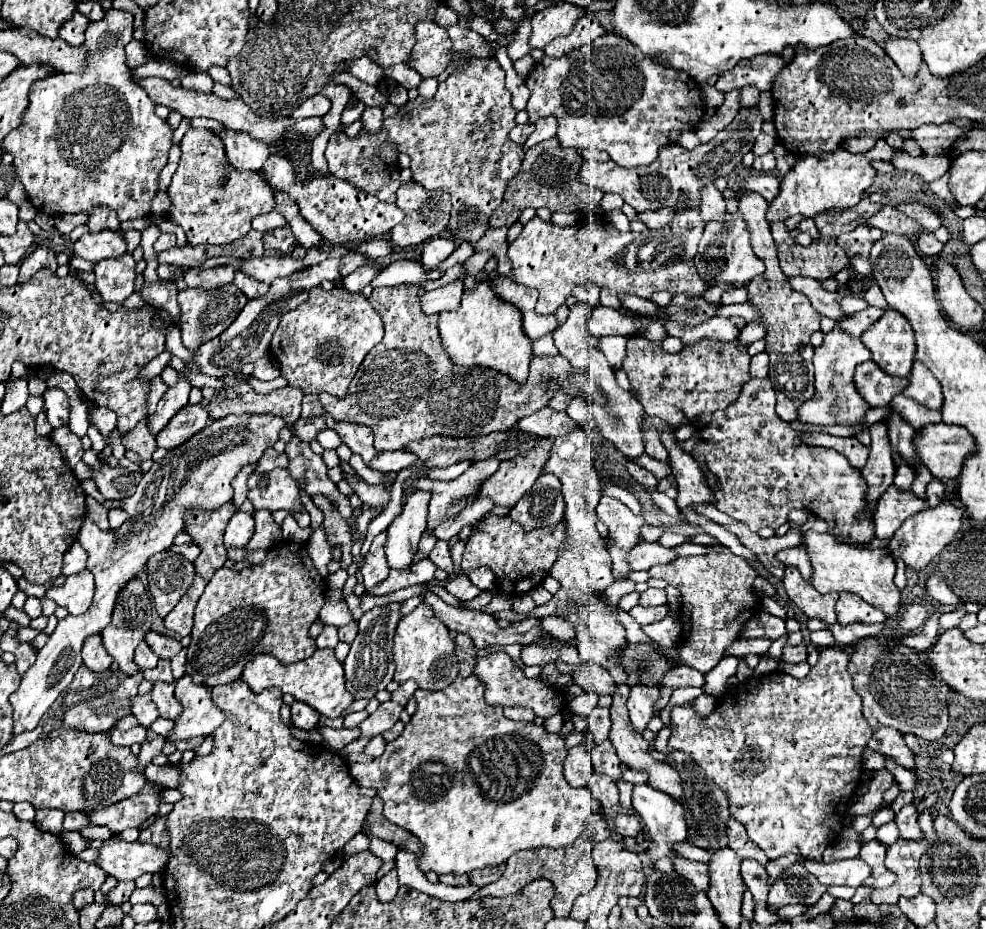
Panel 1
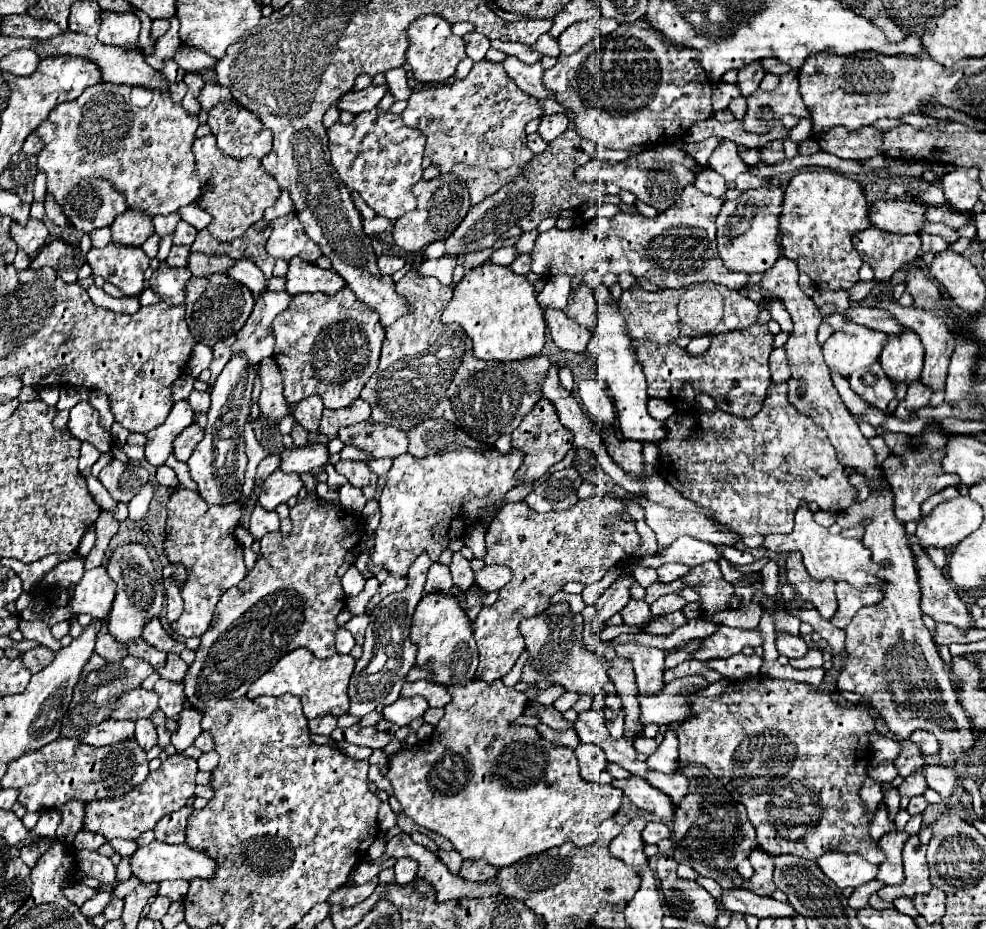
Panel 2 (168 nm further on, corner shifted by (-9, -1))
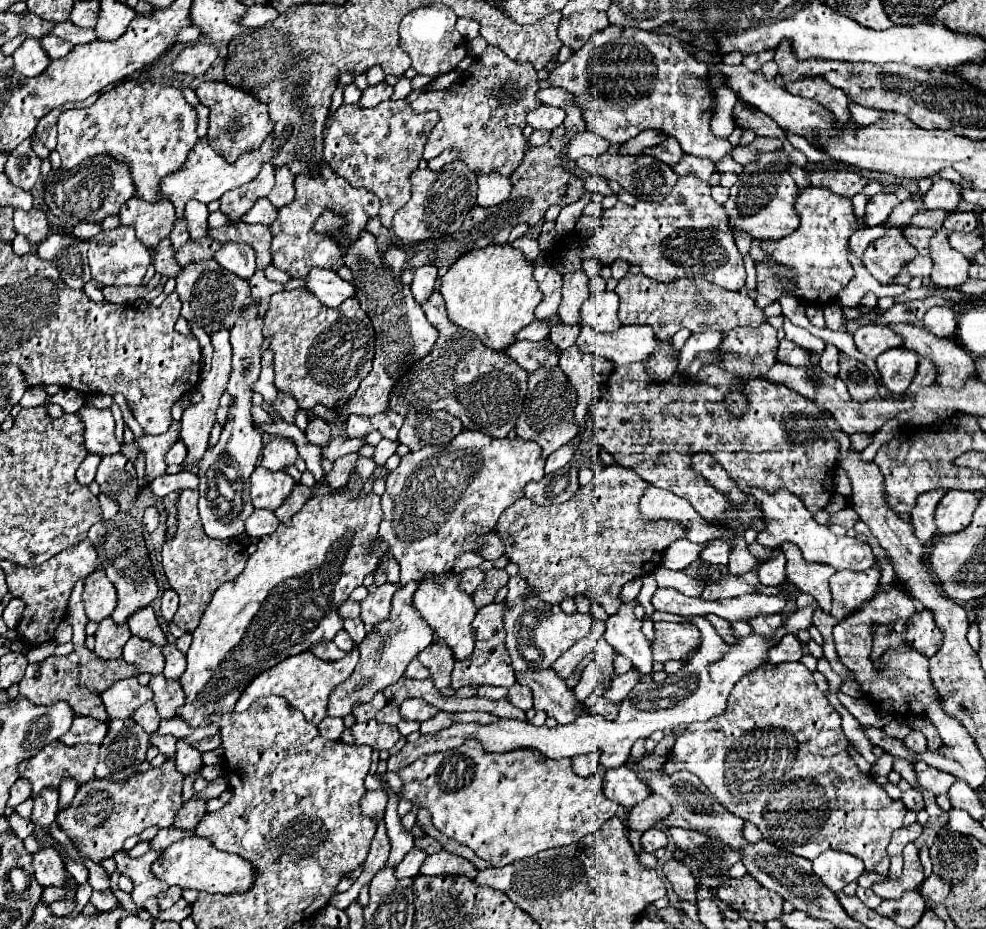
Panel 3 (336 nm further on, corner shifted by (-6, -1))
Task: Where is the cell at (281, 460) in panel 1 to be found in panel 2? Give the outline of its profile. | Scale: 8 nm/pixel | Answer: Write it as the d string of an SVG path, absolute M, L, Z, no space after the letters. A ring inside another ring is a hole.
M316 444L316 446L306 446L306 448L294 448L294 450L284 450L282 452L282 470L284 472L312 472L328 464L328 446L326 444Z

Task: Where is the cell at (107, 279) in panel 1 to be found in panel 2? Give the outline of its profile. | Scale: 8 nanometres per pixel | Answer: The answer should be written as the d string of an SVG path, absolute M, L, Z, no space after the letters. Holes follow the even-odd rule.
M110 242L104 248L90 248L86 260L96 276L118 286L126 296L144 290L144 272L150 266L150 258L142 248Z

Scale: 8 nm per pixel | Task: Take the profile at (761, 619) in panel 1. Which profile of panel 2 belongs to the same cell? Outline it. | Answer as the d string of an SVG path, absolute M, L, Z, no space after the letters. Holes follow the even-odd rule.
M722 626L716 634L702 640L702 644L692 652L694 660L708 662L716 658L730 658L738 654L744 646L762 646L760 630L740 630Z

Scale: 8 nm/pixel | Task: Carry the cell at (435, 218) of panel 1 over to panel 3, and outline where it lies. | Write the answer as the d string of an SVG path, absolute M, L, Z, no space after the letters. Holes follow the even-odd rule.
M459 160L445 164L439 172L431 172L429 168L415 170L411 176L411 200L393 216L393 232L403 244L437 240L453 234L457 228L461 228L469 208L475 206L475 196L477 176Z

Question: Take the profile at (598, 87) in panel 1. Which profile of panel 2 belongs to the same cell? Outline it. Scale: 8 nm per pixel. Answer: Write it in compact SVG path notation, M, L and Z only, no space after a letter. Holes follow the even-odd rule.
M620 24L608 36L596 36L584 44L576 54L558 56L558 62L544 72L544 86L556 94L556 102L570 108L576 114L574 128L582 138L592 140L596 146L612 150L628 150L634 146L664 144L686 134L696 122L714 114L712 110L712 84L700 64L696 64L696 52L692 48L676 48L668 40L660 40L652 28L640 28L634 24Z

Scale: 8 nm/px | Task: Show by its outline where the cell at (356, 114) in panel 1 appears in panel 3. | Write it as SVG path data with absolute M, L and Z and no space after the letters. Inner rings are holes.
M379 82L375 86L369 86L367 90L363 90L361 98L359 98L359 106L361 108L369 108L369 106L377 106L383 100L389 100L389 96L393 94L393 88L387 82Z

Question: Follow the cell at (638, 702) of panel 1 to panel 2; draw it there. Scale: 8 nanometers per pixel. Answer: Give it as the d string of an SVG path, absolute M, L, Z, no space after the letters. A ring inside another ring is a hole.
M616 644L614 650L618 656L632 660L640 694L656 694L664 688L664 650L640 644Z

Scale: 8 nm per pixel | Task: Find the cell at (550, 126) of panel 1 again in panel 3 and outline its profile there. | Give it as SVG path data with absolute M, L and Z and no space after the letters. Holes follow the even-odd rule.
M541 104L537 110L529 112L527 116L527 124L535 130L555 130L557 126L561 126L565 120L565 112L561 108L553 108L553 106L545 106Z

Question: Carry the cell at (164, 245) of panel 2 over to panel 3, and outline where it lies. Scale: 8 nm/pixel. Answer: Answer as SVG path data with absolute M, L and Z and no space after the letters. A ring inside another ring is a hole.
M269 136L269 140L257 150L257 152L247 152L245 156L239 156L237 162L229 164L227 160L223 160L223 156L219 156L217 152L213 152L213 148L209 148L207 138L201 138L193 152L189 154L189 164L185 164L185 168L181 172L175 172L173 176L165 178L161 184L161 192L165 192L165 196L171 198L173 206L175 206L176 222L183 216L185 204L189 200L201 200L203 204L209 204L213 200L219 200L227 190L233 190L249 180L253 180L257 176L257 172L261 170L261 164L269 162L273 158L273 140Z

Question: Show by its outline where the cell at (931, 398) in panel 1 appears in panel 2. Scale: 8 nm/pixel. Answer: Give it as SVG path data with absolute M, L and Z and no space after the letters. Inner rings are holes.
M882 300L878 302L878 308L890 312L892 316L896 316L896 320L900 320L900 324L908 330L912 330L914 334L920 336L924 350L926 350L926 358L924 358L924 370L920 380L930 386L932 390L942 390L944 382L946 382L946 372L948 372L948 360L952 356L952 344L954 344L954 332L948 328L948 324L944 324L944 320L940 320L940 316L936 316L936 312L924 312L918 308L902 308L900 304L896 304L894 300Z

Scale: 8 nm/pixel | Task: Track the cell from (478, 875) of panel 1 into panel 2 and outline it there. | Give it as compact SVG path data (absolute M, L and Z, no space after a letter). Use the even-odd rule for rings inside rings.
M464 860L460 868L460 876L468 882L486 882L494 878L498 872L496 866L484 864L484 860Z

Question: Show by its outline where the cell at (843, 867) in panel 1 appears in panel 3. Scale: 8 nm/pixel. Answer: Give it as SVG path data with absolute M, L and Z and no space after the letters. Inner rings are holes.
M829 850L813 860L813 870L817 876L821 876L825 886L833 888L833 892L839 892L849 882L855 882L865 872L865 866L857 856Z

